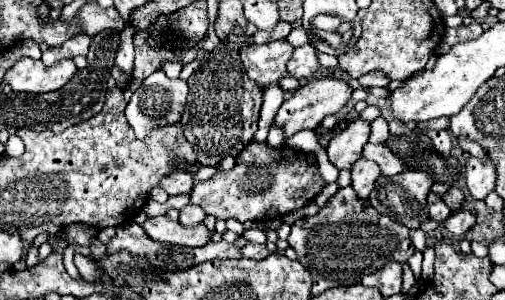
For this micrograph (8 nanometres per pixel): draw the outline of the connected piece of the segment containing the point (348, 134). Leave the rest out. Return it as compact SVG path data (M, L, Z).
M358 118L336 132L328 144L328 158L338 170L350 170L356 160L362 156L362 148L370 136L370 122Z

